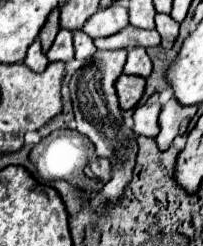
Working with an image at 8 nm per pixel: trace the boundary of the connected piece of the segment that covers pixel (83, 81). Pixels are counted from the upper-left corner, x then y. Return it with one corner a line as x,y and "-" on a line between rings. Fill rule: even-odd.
113,49
113,51
97,51
87,65
83,65
71,79
69,91
71,91
71,101
73,101
73,113
77,121
77,131
89,137
93,141
97,155
107,157
113,165
113,177
109,183
103,187
103,191
91,201
93,207
105,205
105,203
117,203
121,197
123,189
131,181
131,173
135,167
135,157
137,157
137,141
131,137
131,129
125,127
117,93
115,93
115,81
123,73
123,65
127,61
127,51
125,49

